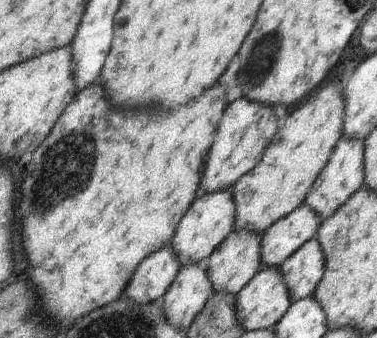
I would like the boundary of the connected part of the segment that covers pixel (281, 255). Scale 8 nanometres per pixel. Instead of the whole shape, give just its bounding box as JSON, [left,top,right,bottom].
[261,203,320,267]

